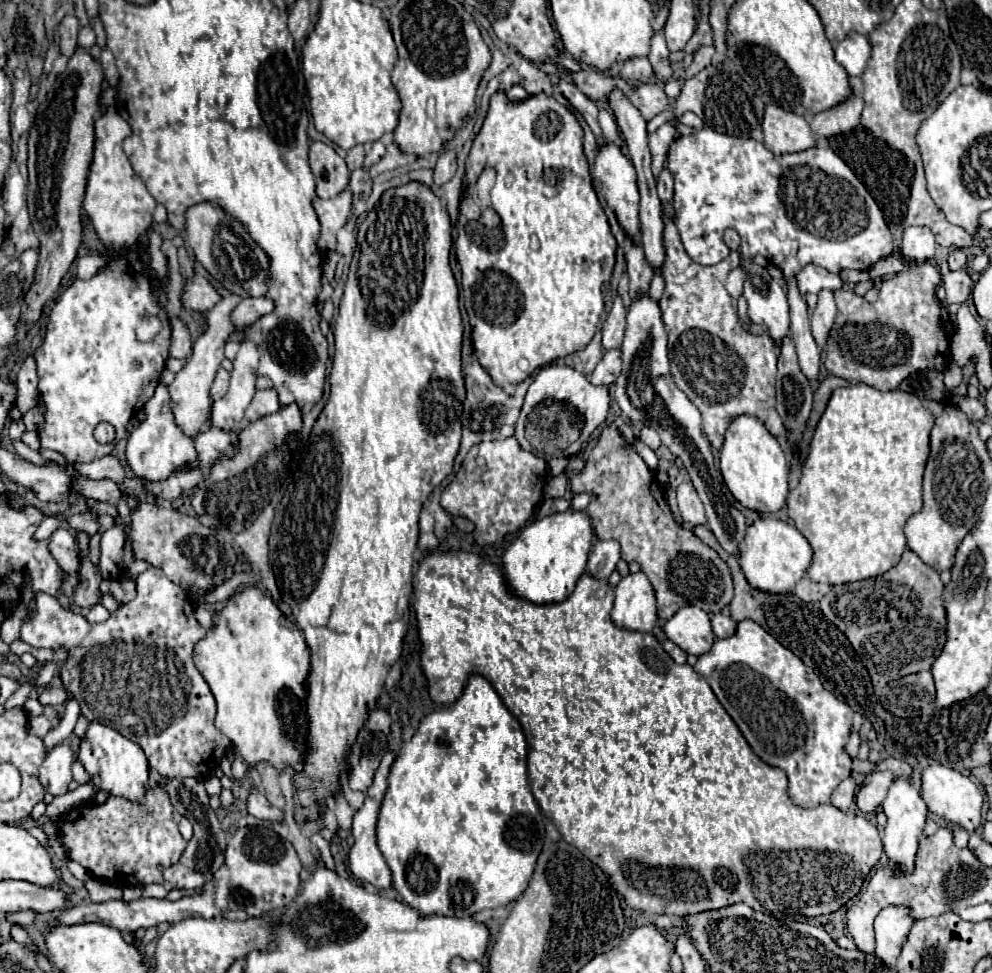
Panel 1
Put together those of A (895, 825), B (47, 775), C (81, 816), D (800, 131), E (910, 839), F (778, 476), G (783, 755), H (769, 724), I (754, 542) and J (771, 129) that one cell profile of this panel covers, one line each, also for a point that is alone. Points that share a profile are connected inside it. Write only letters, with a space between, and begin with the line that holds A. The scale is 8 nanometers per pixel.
A E
B
C
D J
F
G H
I

